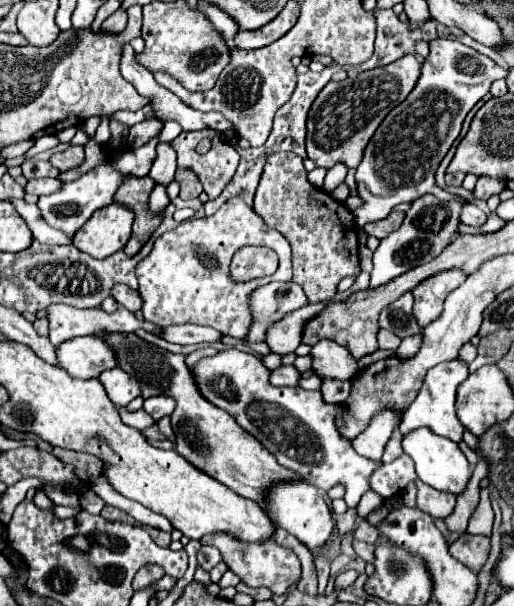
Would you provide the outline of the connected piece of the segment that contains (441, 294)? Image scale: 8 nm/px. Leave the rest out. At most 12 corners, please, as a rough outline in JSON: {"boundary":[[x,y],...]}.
{"boundary":[[444,270],[412,290],[414,316],[424,328],[442,312],[444,298],[466,280]]}

